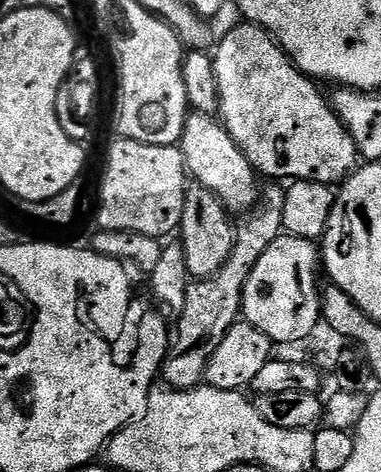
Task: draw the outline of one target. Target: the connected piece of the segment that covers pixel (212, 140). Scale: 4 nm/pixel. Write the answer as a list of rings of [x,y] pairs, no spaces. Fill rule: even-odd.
[[[187,113],[180,145],[186,161],[187,175],[197,185],[216,195],[227,211],[241,216],[247,210],[254,209],[260,193],[259,175],[248,156],[244,156],[236,140],[232,140],[232,136],[217,117],[211,114]]]

